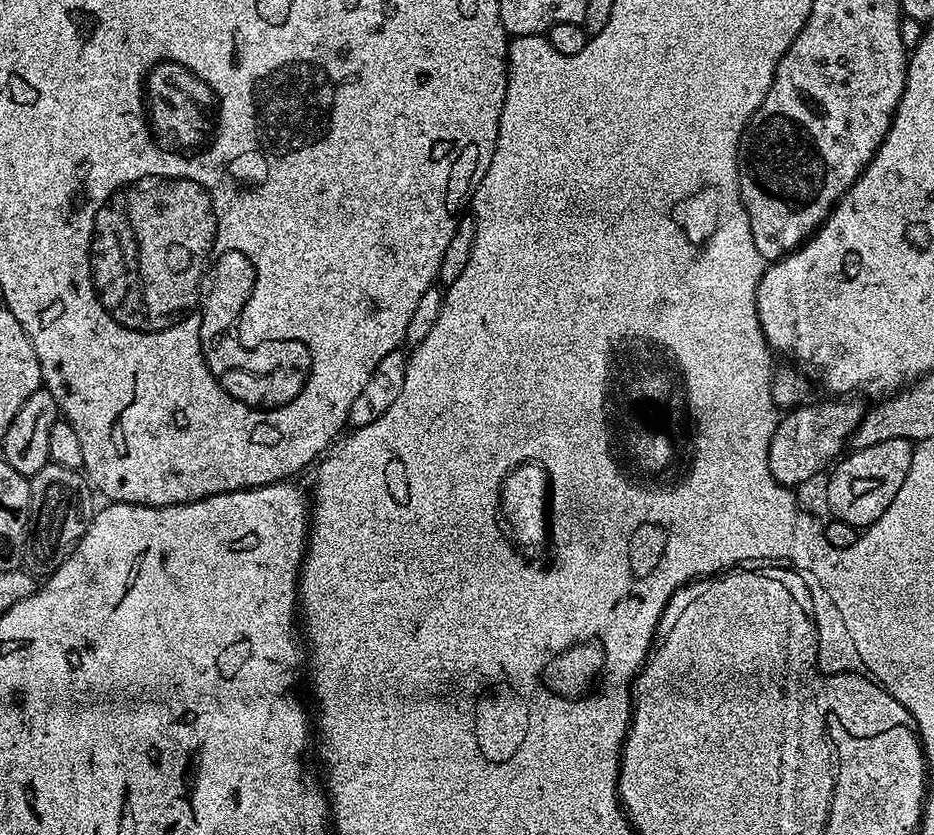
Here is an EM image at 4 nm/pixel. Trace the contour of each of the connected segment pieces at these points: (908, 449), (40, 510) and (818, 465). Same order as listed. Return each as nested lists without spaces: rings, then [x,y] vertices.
[[[890,438],[890,442],[858,448],[837,459],[827,473],[828,508],[832,511],[831,515],[842,522],[850,522],[850,526],[857,530],[867,530],[871,524],[878,522],[886,506],[894,502],[894,494],[898,494],[902,482],[906,482],[906,474],[910,474],[913,447],[913,441],[906,438]]]
[[[51,462],[42,466],[42,470],[38,470],[38,474],[31,477],[30,483],[32,486],[32,501],[28,507],[30,555],[26,560],[26,568],[33,577],[47,578],[58,570],[58,566],[62,566],[64,559],[76,549],[77,542],[86,534],[94,515],[94,507],[92,508],[94,492],[87,479],[77,469],[58,466]]]
[[[824,399],[828,400],[822,401],[821,404],[805,402],[779,417],[768,451],[770,474],[774,474],[779,484],[797,486],[796,484],[806,483],[820,471],[823,473],[845,451],[846,445],[852,439],[852,431],[860,424],[865,414],[865,409],[860,408],[859,402],[856,401],[859,399]]]

